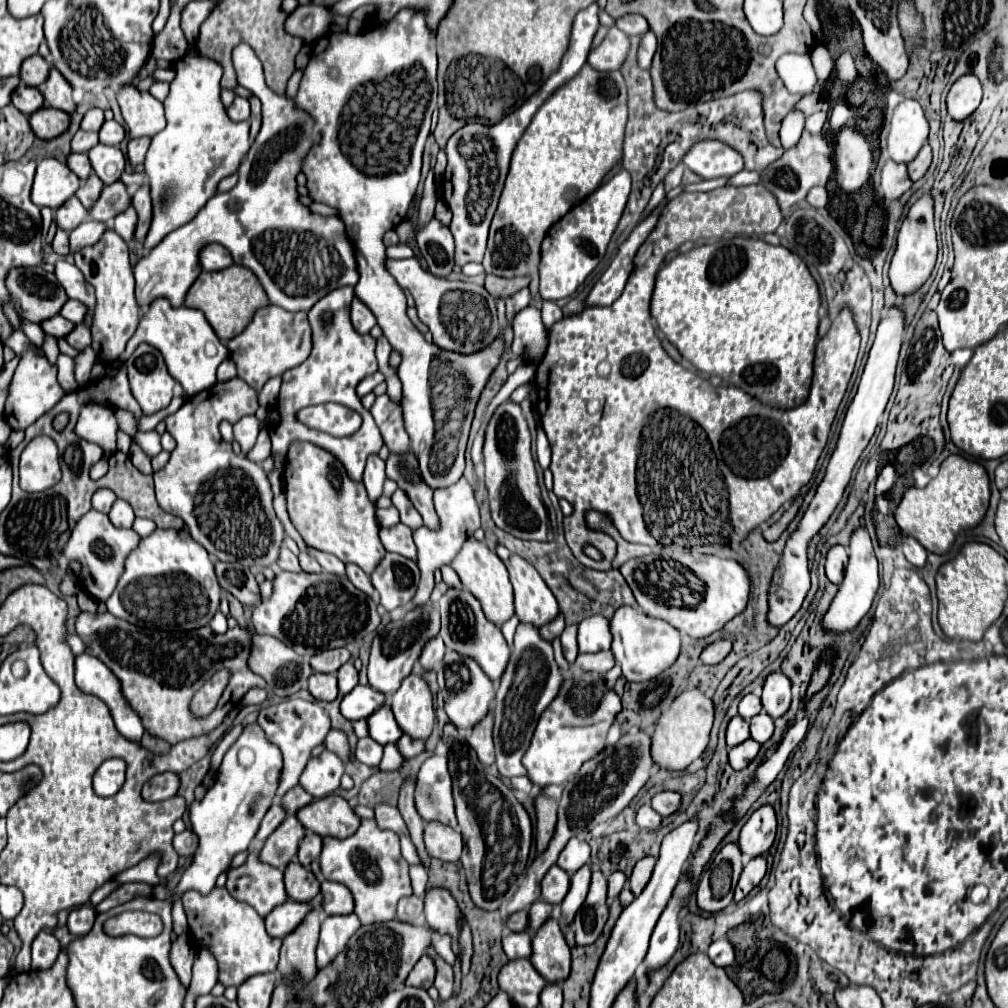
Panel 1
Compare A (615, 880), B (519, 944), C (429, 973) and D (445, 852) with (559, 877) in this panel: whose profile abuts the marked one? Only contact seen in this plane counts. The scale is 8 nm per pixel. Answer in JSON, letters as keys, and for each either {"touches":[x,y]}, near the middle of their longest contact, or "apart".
{"A":"apart","B":"apart","C":"apart","D":"apart"}

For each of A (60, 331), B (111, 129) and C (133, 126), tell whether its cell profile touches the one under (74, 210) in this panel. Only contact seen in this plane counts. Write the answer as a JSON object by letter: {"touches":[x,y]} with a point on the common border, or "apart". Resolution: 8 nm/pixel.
{"A":"apart","B":"apart","C":"apart"}

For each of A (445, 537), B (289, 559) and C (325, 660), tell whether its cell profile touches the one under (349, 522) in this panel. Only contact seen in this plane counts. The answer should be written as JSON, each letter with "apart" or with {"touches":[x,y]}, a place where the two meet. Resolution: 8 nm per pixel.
{"A":{"touches":[415,544]},"B":"apart","C":"apart"}

